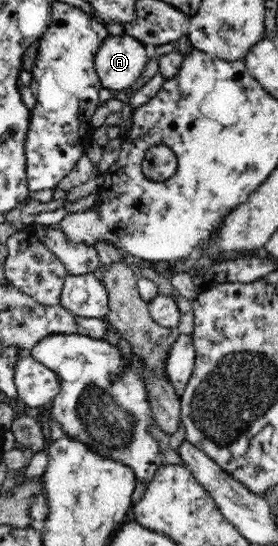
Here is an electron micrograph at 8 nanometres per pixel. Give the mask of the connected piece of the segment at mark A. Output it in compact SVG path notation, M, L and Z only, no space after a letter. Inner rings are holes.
M109 34L95 55L96 73L109 91L129 89L145 70L151 50L137 39Z

